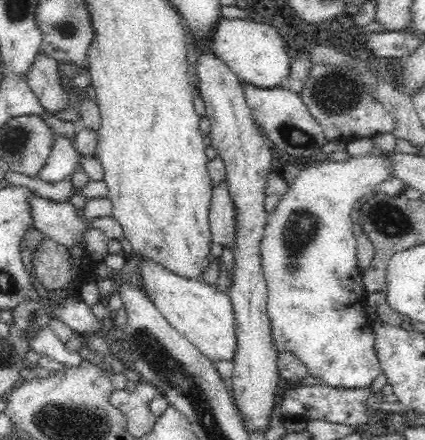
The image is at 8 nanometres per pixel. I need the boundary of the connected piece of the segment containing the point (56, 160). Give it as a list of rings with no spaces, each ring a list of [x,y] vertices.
[[[54,132],[53,148],[50,149],[46,164],[38,172],[37,177],[44,182],[60,182],[66,176],[71,176],[78,165],[79,160],[70,139]]]

